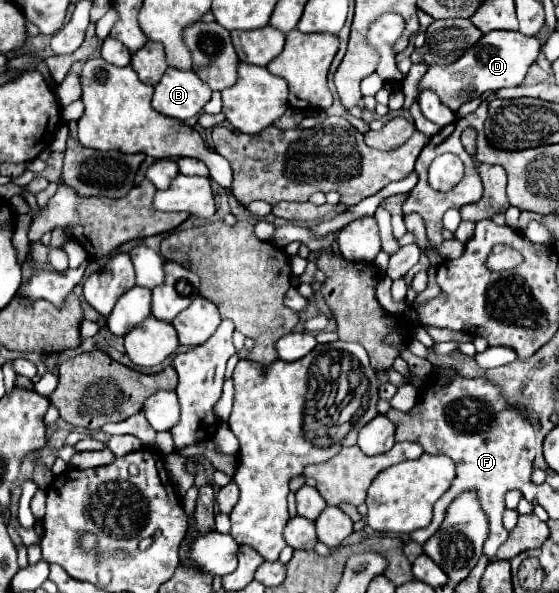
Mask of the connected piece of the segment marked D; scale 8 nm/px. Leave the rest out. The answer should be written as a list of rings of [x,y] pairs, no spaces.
[[[504,30],[488,32],[458,60],[446,66],[434,64],[424,76],[424,86],[418,86],[418,94],[422,90],[432,90],[438,94],[444,106],[456,112],[462,106],[462,102],[478,98],[488,90],[500,90],[522,84],[522,78],[526,76],[528,68],[532,66],[540,50],[542,50],[542,42],[534,36],[524,36],[520,32],[504,32]]]

